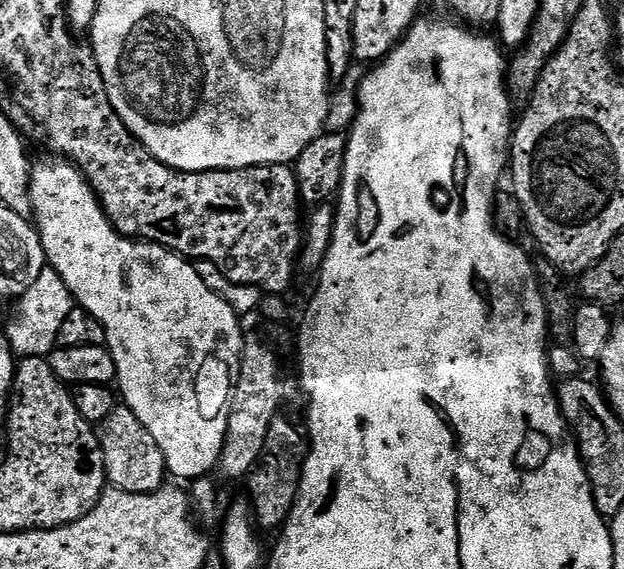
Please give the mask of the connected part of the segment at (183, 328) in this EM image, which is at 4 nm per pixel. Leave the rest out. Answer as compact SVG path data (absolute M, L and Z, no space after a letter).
M47 156L44 162L37 161L30 167L31 174L31 202L33 213L33 222L39 232L39 239L43 245L43 251L47 257L47 266L65 280L65 288L69 288L72 298L82 309L91 314L99 321L101 328L105 328L107 333L106 347L110 350L115 361L115 376L117 379L117 390L121 395L122 401L141 420L143 427L157 440L157 448L161 448L161 456L165 456L165 464L172 475L176 474L179 478L191 478L190 480L203 480L208 477L207 474L212 469L216 469L219 452L223 449L223 438L227 435L227 415L224 407L215 406L215 402L230 403L233 383L237 377L237 367L239 357L243 355L243 344L245 333L239 327L241 322L240 315L235 313L234 308L227 303L217 292L205 284L205 280L195 271L194 265L182 254L176 254L173 250L166 250L163 246L157 246L153 242L145 242L133 238L124 238L122 234L113 229L111 222L103 211L95 193L91 191L91 185L88 184L83 173L72 166L70 161L56 160L54 157Z

